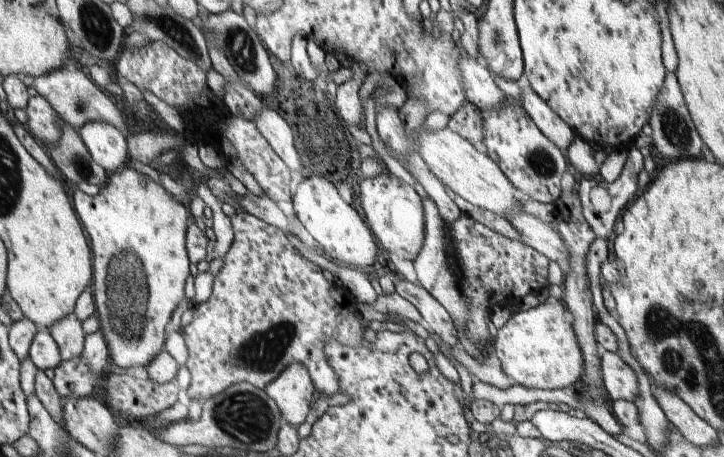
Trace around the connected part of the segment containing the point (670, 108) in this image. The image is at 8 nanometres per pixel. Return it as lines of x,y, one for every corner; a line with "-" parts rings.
670,72
665,76
665,86
662,87
659,95
658,105
654,104
650,115
650,126
652,127
652,144
656,146
656,150
662,156
671,158
672,161
700,157
705,142
702,142
702,138
698,136
699,132
693,122
688,105
685,103
684,90
681,88
676,73

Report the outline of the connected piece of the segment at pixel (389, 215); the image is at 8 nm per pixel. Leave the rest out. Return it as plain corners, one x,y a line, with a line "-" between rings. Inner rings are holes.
380,174
374,178
363,179
360,183
360,204
362,212
373,229
378,244
386,252
414,261
424,244
424,210
422,200
414,187
395,175

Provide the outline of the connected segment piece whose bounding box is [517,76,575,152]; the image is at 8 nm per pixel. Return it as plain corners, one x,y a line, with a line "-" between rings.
521,76
517,80
517,85
522,91
520,99
526,112
537,123
538,128
546,134
561,149
562,152
567,152
568,146
572,144
575,136
573,128
566,124
562,117
558,116
554,109
550,108
546,101
534,92
533,86
529,82
529,77

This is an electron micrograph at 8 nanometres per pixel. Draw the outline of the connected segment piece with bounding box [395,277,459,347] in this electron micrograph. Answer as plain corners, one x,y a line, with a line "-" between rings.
398,277
395,292
400,294
402,298
409,300
410,304
416,306
418,312
422,314
422,318
428,322
430,332
437,334
450,347
458,344
457,328
454,327
449,312
424,286
416,285
403,277

